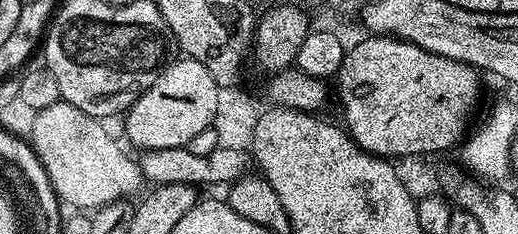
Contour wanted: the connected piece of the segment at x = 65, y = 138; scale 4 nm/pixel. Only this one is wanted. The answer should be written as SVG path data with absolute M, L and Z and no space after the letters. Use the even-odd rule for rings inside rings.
M63 101L54 105L46 105L36 113L33 131L30 136L30 144L36 155L40 158L46 173L52 182L61 204L72 206L72 209L99 209L127 200L128 195L132 195L140 186L146 183L144 175L140 171L139 162L135 158L131 159L122 148L116 144L116 139L107 131L105 124L101 120L95 119L93 115L82 113L82 109L74 109L74 105Z

